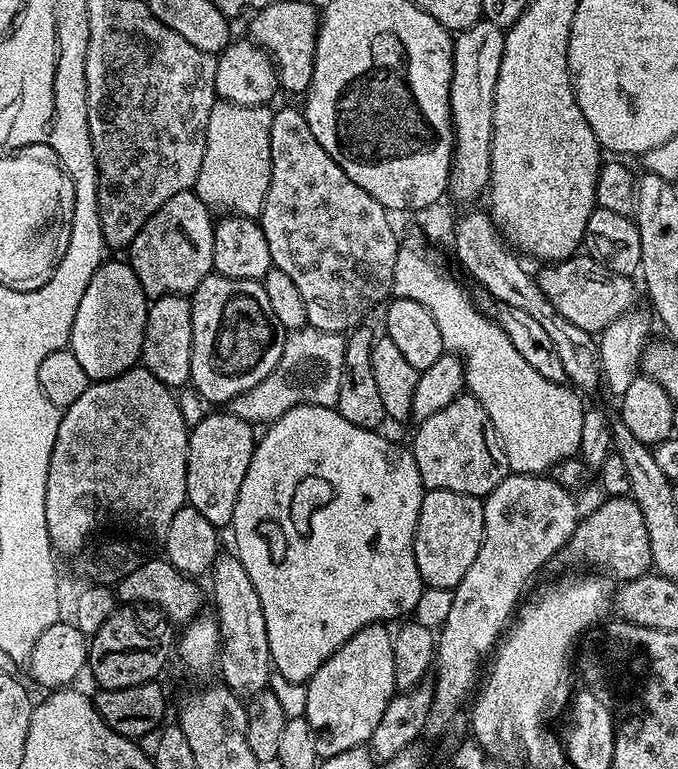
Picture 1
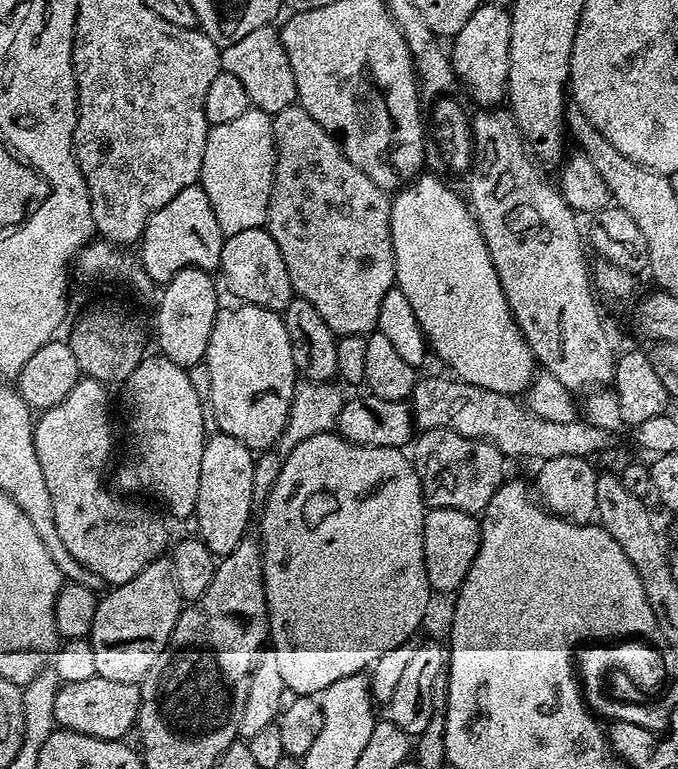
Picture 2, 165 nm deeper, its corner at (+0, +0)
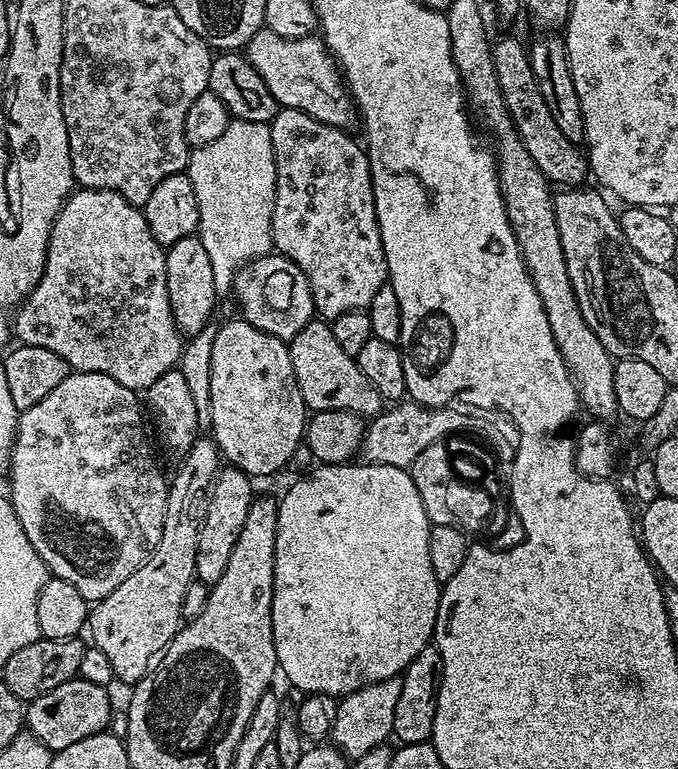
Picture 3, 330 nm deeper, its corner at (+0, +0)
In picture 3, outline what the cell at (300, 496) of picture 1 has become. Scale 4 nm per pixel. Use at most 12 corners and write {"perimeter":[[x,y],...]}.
{"perimeter":[[409,469],[279,497],[272,633],[304,694],[400,676],[441,581]]}

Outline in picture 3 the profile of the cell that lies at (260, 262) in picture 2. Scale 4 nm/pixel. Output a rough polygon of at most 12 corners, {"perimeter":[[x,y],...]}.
{"perimeter":[[259,256],[236,275],[243,319],[292,340],[314,318],[293,260]]}

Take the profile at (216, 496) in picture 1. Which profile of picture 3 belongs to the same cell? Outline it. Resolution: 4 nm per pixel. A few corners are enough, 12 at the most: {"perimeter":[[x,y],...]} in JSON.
{"perimeter":[[225,467],[198,538],[196,580],[222,578],[246,526],[253,481]]}

